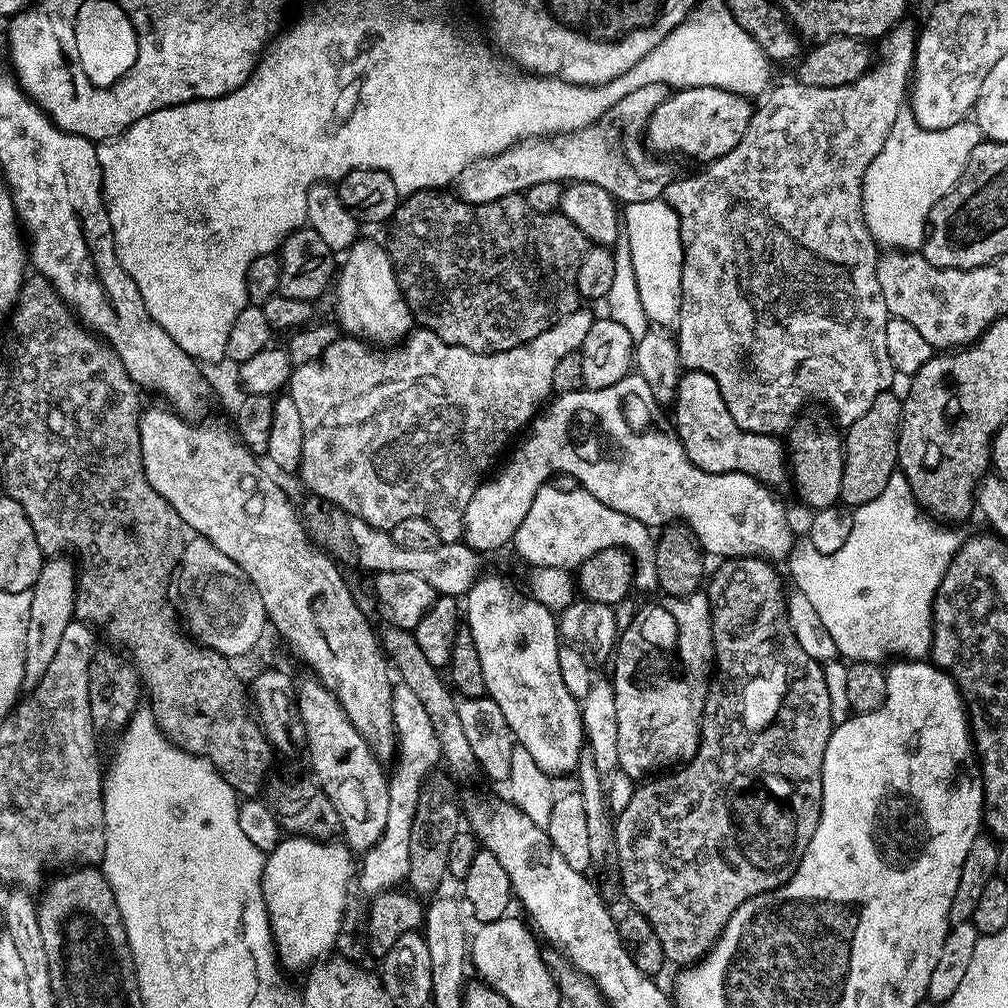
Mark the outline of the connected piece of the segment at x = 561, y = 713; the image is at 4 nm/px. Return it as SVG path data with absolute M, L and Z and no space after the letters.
M481 575L480 579L472 583L472 589L466 597L466 627L474 634L474 646L478 646L478 658L482 662L482 674L486 678L485 693L494 702L498 702L498 710L502 710L516 743L526 748L545 775L558 778L567 772L568 775L575 773L580 752L586 747L581 701L566 690L559 670L562 637L557 613L551 612L542 606L542 602L521 589L520 592L504 576Z

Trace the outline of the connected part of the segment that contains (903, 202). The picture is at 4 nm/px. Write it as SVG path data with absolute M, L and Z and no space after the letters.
M900 111L898 118L894 118L894 126L882 150L878 150L878 158L870 162L862 182L864 221L877 245L901 252L915 252L923 249L930 210L960 181L970 162L970 154L974 146L980 143L982 143L982 137L975 119L965 118L962 122L954 126L946 126L942 130L926 130L914 118L912 111Z

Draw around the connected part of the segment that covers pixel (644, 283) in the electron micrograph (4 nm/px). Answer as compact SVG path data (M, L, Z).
M662 198L625 205L622 212L625 241L630 246L634 263L635 281L642 308L649 321L660 328L670 328L679 323L682 262L684 247L681 244L680 223L677 212Z

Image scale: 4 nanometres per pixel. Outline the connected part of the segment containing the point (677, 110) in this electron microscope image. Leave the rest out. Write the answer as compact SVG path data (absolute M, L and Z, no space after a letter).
M714 86L673 91L648 120L646 144L660 156L685 156L688 160L711 162L725 156L750 126L754 104L747 96Z

